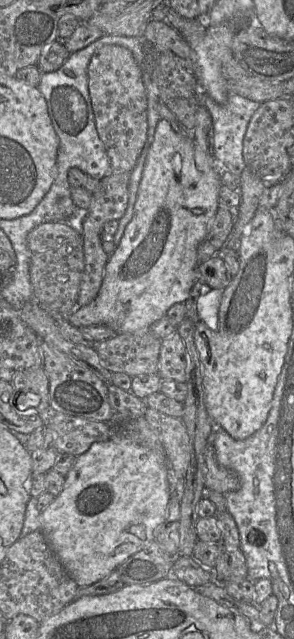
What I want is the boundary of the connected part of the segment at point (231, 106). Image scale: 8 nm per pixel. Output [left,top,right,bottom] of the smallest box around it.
[196,82,261,168]

